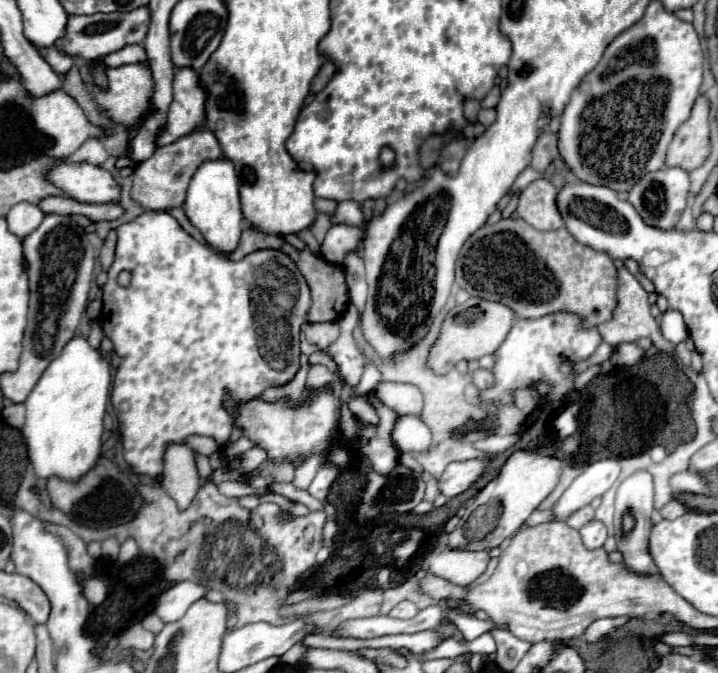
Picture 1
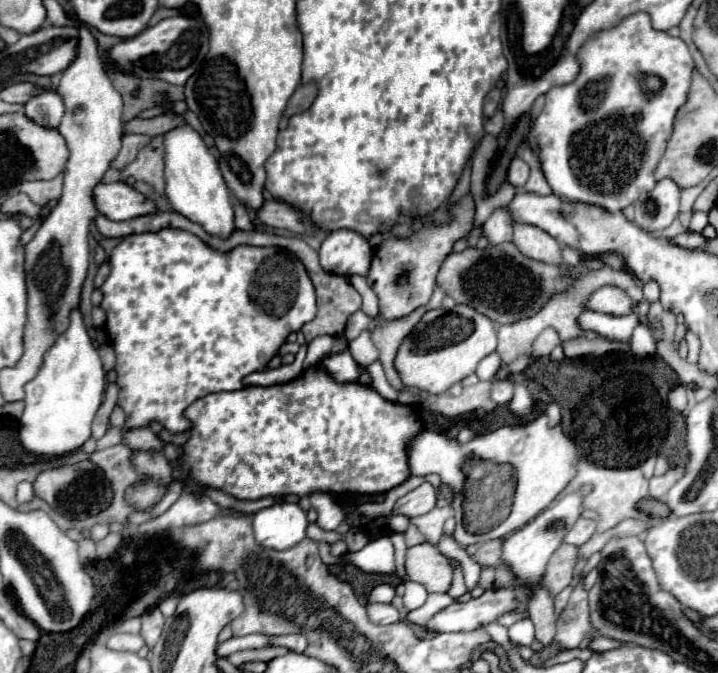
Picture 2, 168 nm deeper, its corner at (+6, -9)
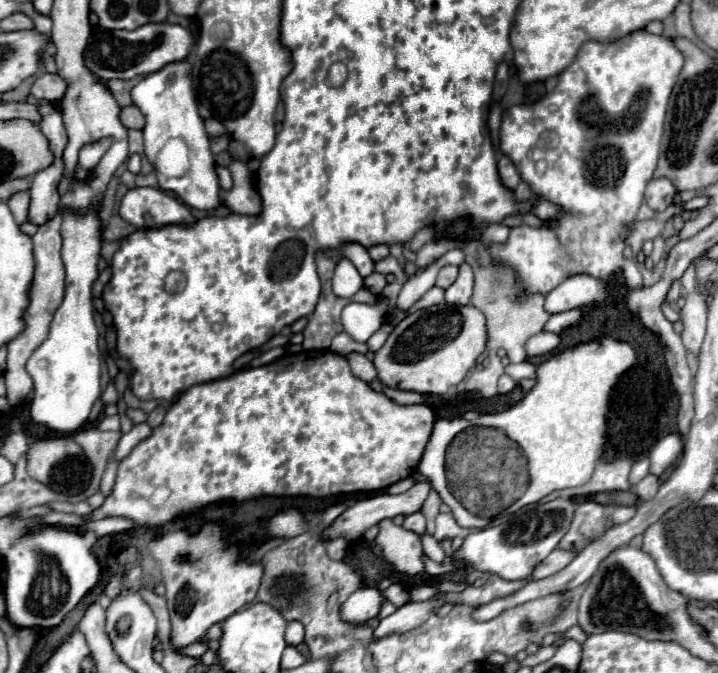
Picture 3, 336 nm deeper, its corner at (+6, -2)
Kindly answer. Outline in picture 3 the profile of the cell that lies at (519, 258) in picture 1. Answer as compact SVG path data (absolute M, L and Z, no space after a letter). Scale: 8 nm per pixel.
M444 266L444 268L440 268L438 278L436 278L436 286L440 286L440 288L446 290L448 286L454 284L456 276L458 276L458 266Z

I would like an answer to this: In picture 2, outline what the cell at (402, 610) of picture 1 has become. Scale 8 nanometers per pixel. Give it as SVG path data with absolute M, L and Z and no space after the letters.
M372 603L366 607L368 609L368 619L376 625L390 625L400 621L400 613L394 605L384 605L384 603Z

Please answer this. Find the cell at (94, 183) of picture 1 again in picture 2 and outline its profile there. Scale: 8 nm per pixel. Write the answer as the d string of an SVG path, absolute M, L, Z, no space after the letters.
M100 183L94 189L94 201L102 215L112 221L126 221L156 213L156 203L126 183Z

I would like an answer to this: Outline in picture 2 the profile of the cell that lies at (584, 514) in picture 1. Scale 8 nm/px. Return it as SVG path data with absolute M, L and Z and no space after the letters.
M580 517L576 521L576 525L568 531L568 535L564 537L564 543L570 543L570 545L582 545L586 543L596 531L596 521L592 519L586 519L586 517Z

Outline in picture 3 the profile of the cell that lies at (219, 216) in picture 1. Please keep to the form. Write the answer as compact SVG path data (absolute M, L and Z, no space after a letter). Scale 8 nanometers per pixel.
M182 60L182 62L174 62L174 64L164 66L160 72L148 74L146 78L142 78L134 86L132 102L146 116L144 152L146 152L150 162L156 162L158 152L162 150L162 146L170 138L182 138L188 146L188 152L190 152L190 170L184 176L170 178L170 176L164 176L160 172L156 172L160 188L174 192L190 208L210 212L210 210L216 210L218 206L222 206L220 180L218 180L218 174L216 174L214 156L210 152L210 138L204 130L204 122L202 122L202 118L198 114L198 108L196 108L192 80L190 80L188 72L190 72L190 64L188 64L188 60Z

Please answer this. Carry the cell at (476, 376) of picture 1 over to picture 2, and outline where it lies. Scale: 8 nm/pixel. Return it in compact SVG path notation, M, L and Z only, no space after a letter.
M496 381L494 389L492 389L492 399L496 401L496 405L508 405L512 399L514 387L510 381Z

